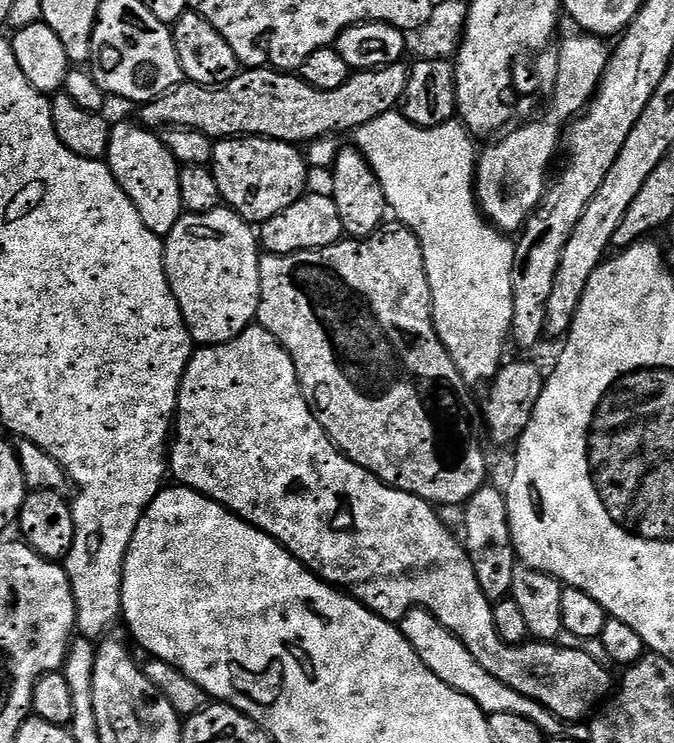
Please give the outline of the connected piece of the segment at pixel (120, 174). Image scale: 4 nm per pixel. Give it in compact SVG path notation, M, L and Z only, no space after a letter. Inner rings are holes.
M136 122L113 123L106 163L118 186L122 186L130 202L134 202L138 214L142 214L142 222L146 222L155 236L168 237L170 230L174 230L181 216L185 215L185 211L182 190L178 190L181 165L176 163L174 154L170 154L163 139L155 131Z

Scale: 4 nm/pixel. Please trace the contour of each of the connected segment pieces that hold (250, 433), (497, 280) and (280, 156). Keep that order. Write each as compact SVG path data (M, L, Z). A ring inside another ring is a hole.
M259 326L247 328L238 338L234 338L225 344L210 344L200 346L192 353L192 361L186 366L184 377L180 383L180 397L176 403L176 414L174 417L174 439L170 444L170 472L181 480L185 489L200 492L205 498L215 502L219 507L228 509L233 516L240 516L246 524L253 524L260 528L268 536L273 536L279 544L291 554L295 560L304 563L307 571L313 572L315 576L325 580L334 588L343 590L359 604L364 604L375 614L384 620L399 622L404 619L407 612L413 608L423 608L424 611L438 618L446 630L450 630L470 650L470 654L498 682L510 686L518 694L522 694L531 700L537 700L546 710L550 710L562 722L568 720L580 720L595 704L603 705L609 699L614 688L614 676L607 672L594 657L584 648L561 648L556 642L525 642L523 644L508 644L498 634L494 626L493 601L482 594L482 586L478 586L478 578L474 574L474 566L470 562L468 552L464 549L459 539L452 537L452 532L440 521L440 516L435 507L428 501L418 498L409 492L403 492L397 488L391 488L384 484L373 472L368 472L362 466L358 466L344 455L336 443L322 430L322 426L316 421L316 415L308 400L302 394L298 374L294 370L294 362L290 354L272 337L266 329Z
M393 110L357 128L354 139L355 147L368 160L386 194L391 215L410 228L422 246L432 291L432 321L438 338L469 385L479 380L491 381L502 367L504 343L509 343L512 331L512 271L516 261L516 244L508 241L511 239L499 228L486 222L476 202L478 148L472 145L473 133L460 122L449 122L437 128L419 128L399 111Z
M263 136L217 139L212 145L210 167L214 179L218 181L221 201L253 226L259 226L274 218L274 214L282 214L286 206L294 206L294 202L298 202L305 195L307 188L304 187L308 184L308 172L310 173L305 153L297 145L281 140L265 140Z

